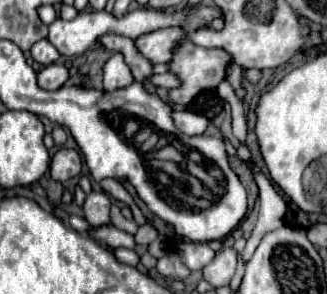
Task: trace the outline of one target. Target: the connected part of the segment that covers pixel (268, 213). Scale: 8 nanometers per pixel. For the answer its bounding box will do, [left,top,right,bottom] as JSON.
[243,173,287,261]

